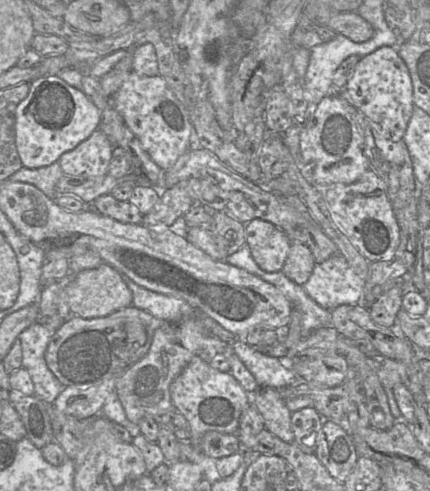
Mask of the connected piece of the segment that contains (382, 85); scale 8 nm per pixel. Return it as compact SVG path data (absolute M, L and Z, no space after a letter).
M383 46L371 54L362 57L344 89L348 100L364 114L370 122L372 130L379 131L383 136L392 141L403 140L414 108L413 85L409 70L400 57L397 47Z

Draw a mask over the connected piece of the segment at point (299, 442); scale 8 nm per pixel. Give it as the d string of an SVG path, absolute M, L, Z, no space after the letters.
M307 407L291 414L291 427L294 433L293 444L306 454L314 454L317 435L324 419L313 407Z

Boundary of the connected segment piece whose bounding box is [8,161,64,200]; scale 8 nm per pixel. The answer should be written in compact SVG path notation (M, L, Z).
M57 161L49 166L36 169L29 169L22 166L8 180L33 184L47 197L55 200L59 196L56 191L56 184L63 176L64 173Z

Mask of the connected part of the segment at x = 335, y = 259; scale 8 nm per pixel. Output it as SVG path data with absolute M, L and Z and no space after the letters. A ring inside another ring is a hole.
M337 253L315 264L302 287L319 306L331 311L340 305L362 304L365 284L366 277L359 276Z

